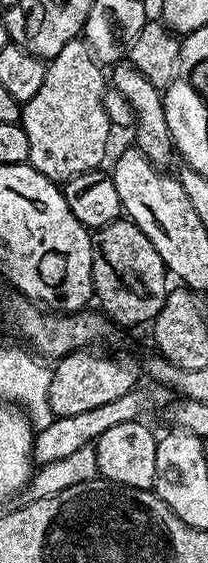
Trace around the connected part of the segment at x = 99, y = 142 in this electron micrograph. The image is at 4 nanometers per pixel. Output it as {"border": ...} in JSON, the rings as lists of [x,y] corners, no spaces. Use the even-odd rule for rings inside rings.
{"border":[[[77,39],[66,43],[66,47],[47,62],[47,67],[46,79],[42,79],[42,87],[34,99],[23,102],[19,124],[24,126],[26,139],[30,139],[27,164],[51,181],[63,183],[103,166],[108,136],[114,133],[114,126],[104,106],[106,73],[92,56],[87,41]]]}

